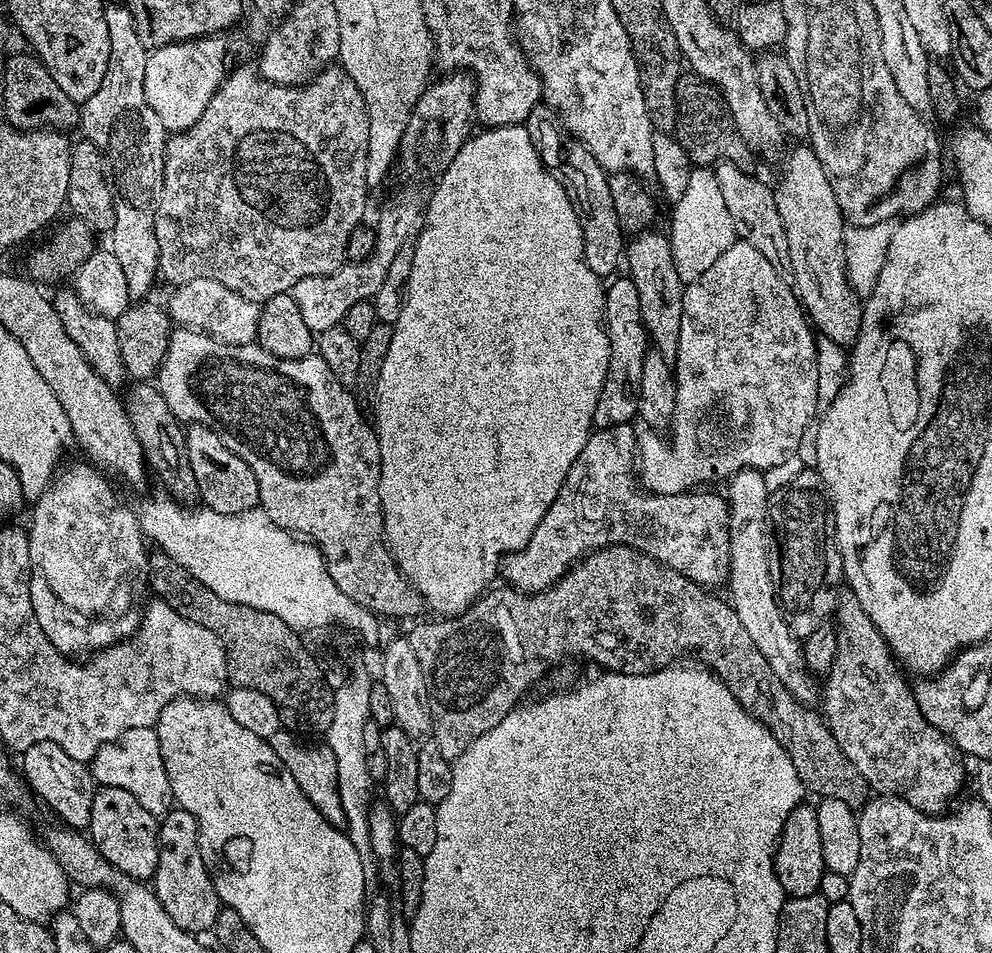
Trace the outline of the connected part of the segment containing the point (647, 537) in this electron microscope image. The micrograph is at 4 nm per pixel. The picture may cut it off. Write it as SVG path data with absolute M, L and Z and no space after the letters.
M632 424L596 428L588 437L582 454L570 466L558 498L550 500L550 510L538 522L538 530L530 534L530 542L522 550L511 553L503 561L502 576L512 583L515 591L531 594L544 592L554 586L577 560L584 559L598 548L609 548L612 544L625 544L654 557L658 562L682 573L685 578L701 586L723 585L730 570L730 526L728 525L728 502L716 492L693 490L679 496L663 496L649 492L638 483L636 462L637 429Z

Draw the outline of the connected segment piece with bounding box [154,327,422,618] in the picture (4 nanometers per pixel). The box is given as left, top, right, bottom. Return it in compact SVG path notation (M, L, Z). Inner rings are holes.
M177 327L154 383L177 420L185 425L205 424L212 428L254 470L254 478L258 478L259 507L275 524L311 540L320 549L334 586L346 598L380 618L419 614L420 594L392 561L384 542L384 515L378 498L380 447L373 425L364 421L357 397L330 374L330 366L318 354L278 358L256 342L223 344L204 332Z

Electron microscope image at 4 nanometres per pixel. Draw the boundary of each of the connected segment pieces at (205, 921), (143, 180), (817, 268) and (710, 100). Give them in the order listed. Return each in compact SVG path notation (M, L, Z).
M174 806L165 816L159 817L158 823L158 866L154 891L158 902L162 902L162 910L166 910L174 926L184 932L204 934L207 928L208 931L215 929L222 905L202 862L200 835L194 814Z
M120 2L109 3L104 13L106 30L110 30L110 62L102 86L81 107L78 128L105 158L116 211L110 250L122 265L129 297L139 302L149 295L160 271L154 218L164 189L166 133L162 122L158 122L158 114L146 102L144 83L149 49L142 46L138 30L134 30L134 14Z
M811 146L790 152L783 157L784 169L780 172L780 181L774 184L778 214L782 214L782 226L786 230L786 246L790 246L790 283L813 329L848 350L860 333L864 306L860 293L850 286L846 274L846 221L816 152Z
M695 74L681 75L676 91L676 126L674 135L682 150L696 166L715 166L727 162L742 170L755 173L758 157L746 146L738 126L730 114L728 104L716 85Z

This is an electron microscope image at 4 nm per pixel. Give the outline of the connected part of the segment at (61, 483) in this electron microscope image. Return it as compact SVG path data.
M84 462L79 468L78 465L72 464L68 469L57 471L47 488L41 496L35 497L32 508L32 525L27 525L28 533L28 553L32 563L32 576L28 580L30 586L30 602L34 606L34 614L38 618L38 624L50 638L50 642L58 651L65 654L76 654L79 648L92 648L91 650L107 649L109 644L118 644L122 640L133 636L140 627L140 617L142 615L142 605L145 603L146 595L150 585L148 582L148 557L149 549L144 549L146 537L140 531L140 521L135 511L130 512L124 505L120 504L118 497L112 493L112 488L107 484L109 481L91 463Z

